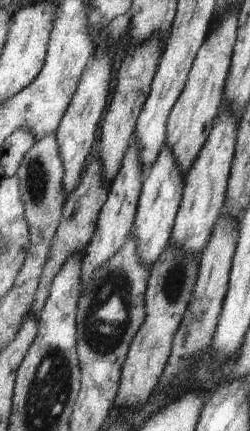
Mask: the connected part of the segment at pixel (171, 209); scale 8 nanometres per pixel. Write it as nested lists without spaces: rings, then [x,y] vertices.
[[[165,144],[160,148],[158,158],[142,174],[140,193],[132,222],[132,237],[140,262],[150,268],[168,244],[174,216],[181,200],[183,175],[177,170],[172,153]]]

